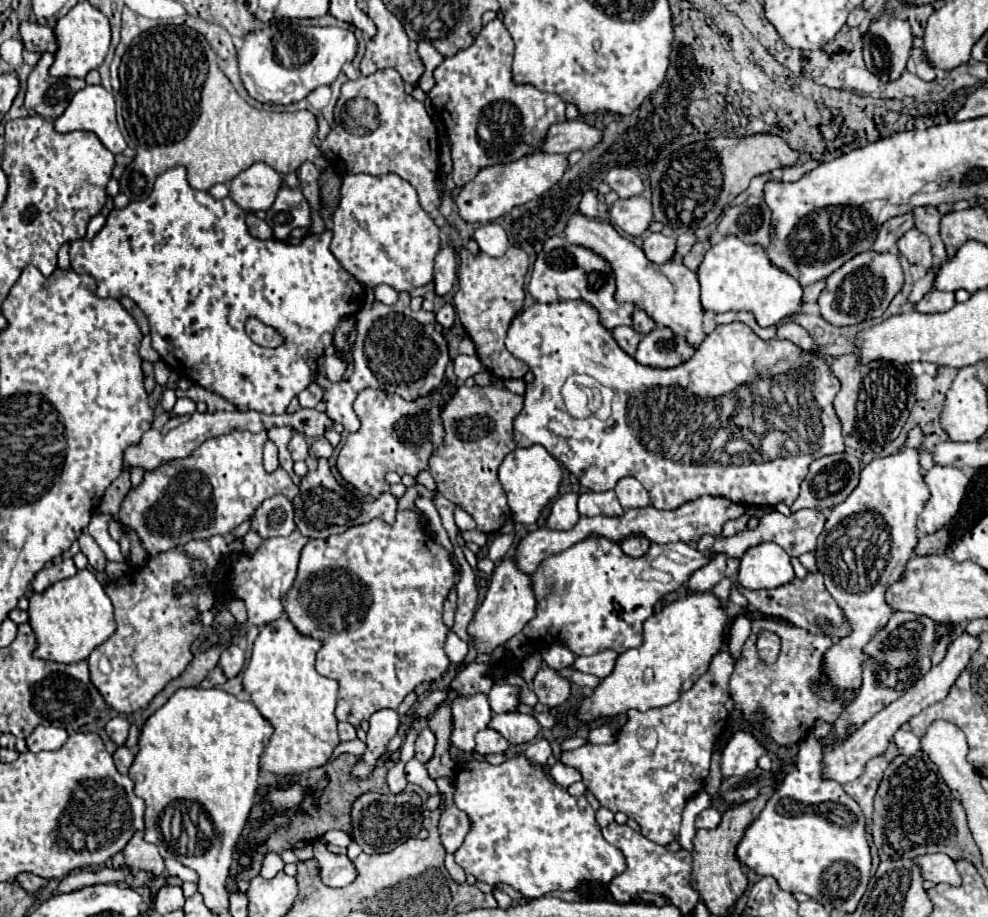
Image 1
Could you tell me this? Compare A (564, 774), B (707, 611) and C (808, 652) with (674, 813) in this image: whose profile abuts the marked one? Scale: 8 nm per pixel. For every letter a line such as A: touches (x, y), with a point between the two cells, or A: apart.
A: touches (572, 767)
B: touches (680, 694)
C: touches (729, 679)

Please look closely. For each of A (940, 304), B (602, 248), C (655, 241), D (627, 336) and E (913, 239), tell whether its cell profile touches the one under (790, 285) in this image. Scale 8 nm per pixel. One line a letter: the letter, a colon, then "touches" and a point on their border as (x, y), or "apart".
A: apart
B: touches (699, 291)
C: apart
D: apart
E: apart

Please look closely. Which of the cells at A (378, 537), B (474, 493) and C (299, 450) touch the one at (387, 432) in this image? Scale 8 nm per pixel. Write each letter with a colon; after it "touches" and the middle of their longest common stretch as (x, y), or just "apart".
A: apart
B: touches (443, 428)
C: apart

